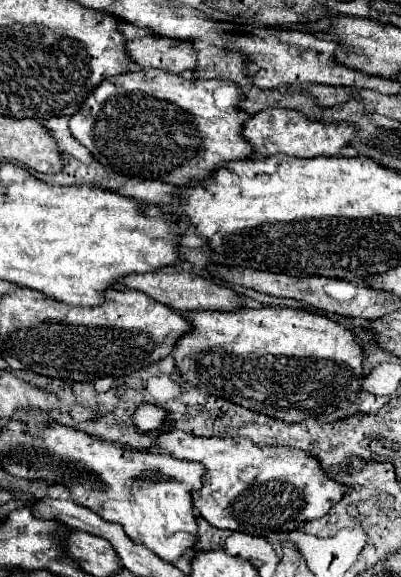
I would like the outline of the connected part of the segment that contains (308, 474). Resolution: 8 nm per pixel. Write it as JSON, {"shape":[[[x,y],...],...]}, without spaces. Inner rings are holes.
{"shape":[[[182,431],[156,437],[158,449],[178,459],[200,461],[206,467],[202,489],[192,493],[194,507],[216,529],[270,537],[300,529],[306,521],[322,517],[350,487],[330,479],[314,455],[300,449],[260,447],[246,437],[194,437]]]}

